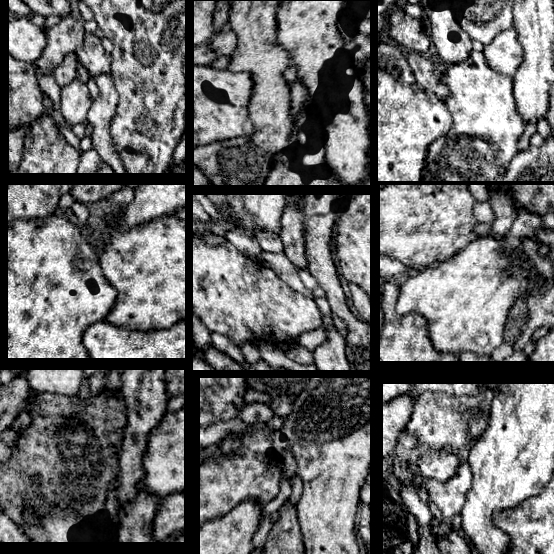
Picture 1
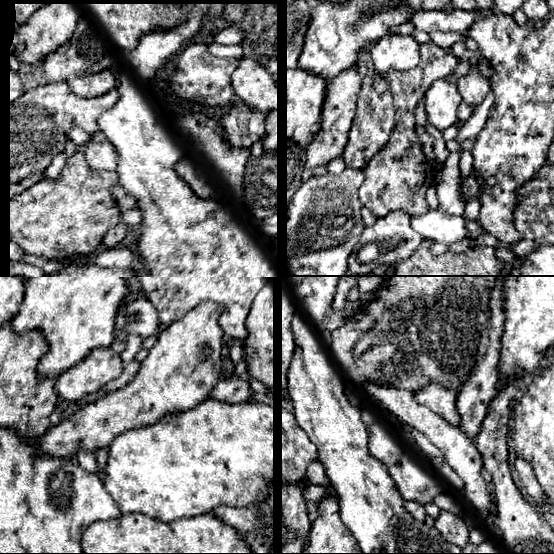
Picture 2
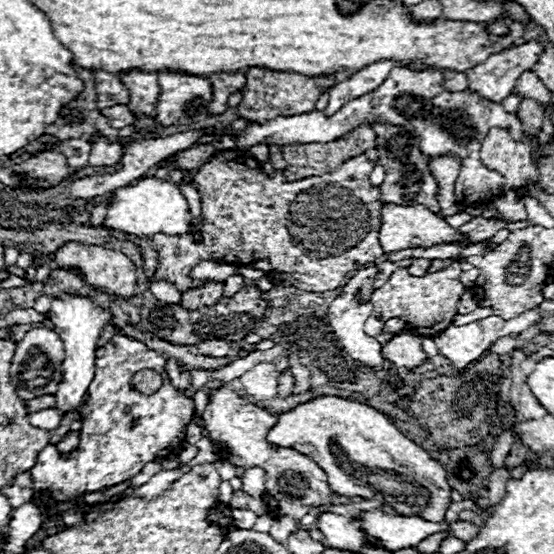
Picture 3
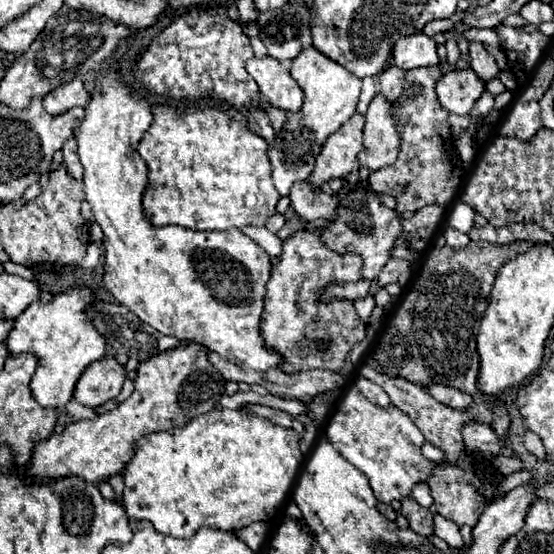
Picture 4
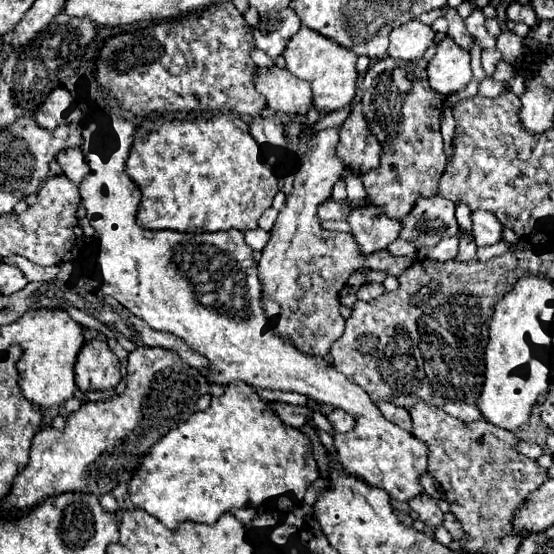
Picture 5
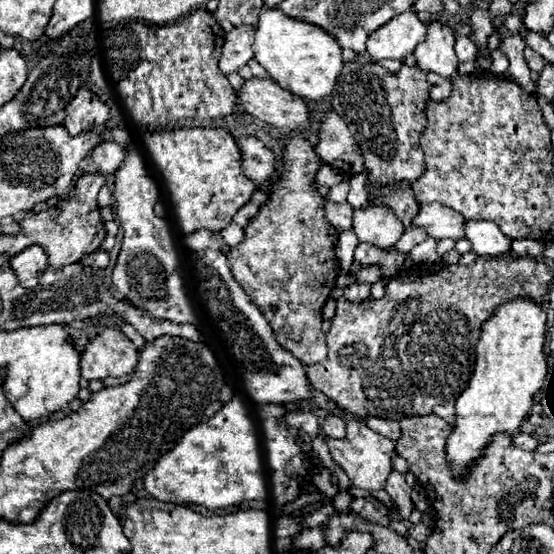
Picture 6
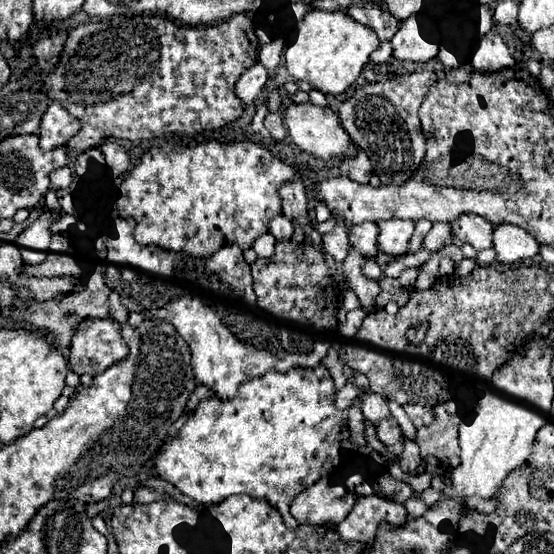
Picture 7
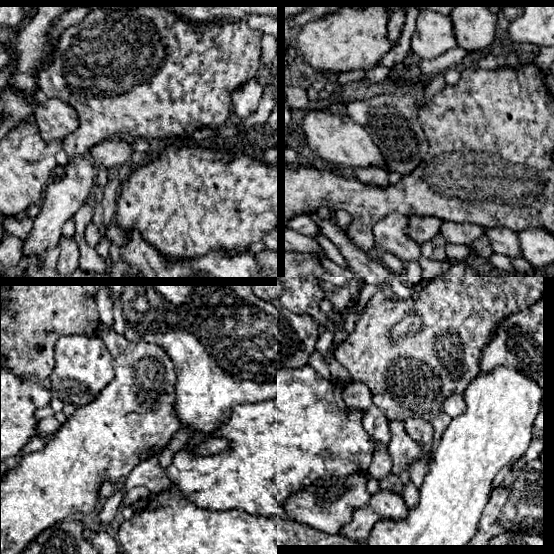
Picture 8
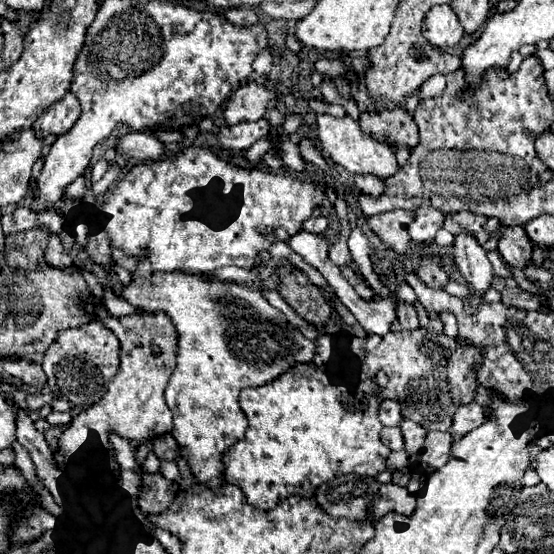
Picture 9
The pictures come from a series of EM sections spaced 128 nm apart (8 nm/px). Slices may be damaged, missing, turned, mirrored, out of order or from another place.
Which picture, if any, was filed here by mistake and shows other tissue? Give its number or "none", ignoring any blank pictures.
3

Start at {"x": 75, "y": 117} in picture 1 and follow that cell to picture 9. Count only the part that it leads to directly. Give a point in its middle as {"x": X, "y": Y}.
{"x": 472, "y": 7}

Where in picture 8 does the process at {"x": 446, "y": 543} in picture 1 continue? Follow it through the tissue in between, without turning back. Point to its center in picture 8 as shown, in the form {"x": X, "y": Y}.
{"x": 115, "y": 153}

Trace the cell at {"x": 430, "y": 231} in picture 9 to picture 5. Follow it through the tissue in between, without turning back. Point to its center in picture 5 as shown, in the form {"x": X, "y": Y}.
{"x": 374, "y": 231}

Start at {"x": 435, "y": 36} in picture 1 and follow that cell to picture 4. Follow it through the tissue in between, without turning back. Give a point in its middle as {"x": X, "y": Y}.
{"x": 278, "y": 87}

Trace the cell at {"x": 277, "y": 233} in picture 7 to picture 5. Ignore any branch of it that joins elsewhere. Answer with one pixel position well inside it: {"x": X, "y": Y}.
{"x": 268, "y": 219}

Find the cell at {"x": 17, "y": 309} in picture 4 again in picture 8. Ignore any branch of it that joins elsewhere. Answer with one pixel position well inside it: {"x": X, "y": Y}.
{"x": 144, "y": 74}

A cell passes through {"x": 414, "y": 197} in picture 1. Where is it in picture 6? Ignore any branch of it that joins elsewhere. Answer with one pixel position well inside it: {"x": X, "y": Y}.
{"x": 71, "y": 231}

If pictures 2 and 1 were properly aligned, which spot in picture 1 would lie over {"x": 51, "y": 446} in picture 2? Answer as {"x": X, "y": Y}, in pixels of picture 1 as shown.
{"x": 58, "y": 245}

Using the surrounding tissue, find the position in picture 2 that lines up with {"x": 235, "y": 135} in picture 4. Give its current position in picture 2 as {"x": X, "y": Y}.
{"x": 224, "y": 159}

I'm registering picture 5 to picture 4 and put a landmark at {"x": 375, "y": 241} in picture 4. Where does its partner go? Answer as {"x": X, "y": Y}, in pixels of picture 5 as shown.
{"x": 358, "y": 238}

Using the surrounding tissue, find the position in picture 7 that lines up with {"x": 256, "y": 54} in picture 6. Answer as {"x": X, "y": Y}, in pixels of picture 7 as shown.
{"x": 285, "y": 63}

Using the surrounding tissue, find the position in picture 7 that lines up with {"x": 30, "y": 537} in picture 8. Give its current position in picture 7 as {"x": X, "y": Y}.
{"x": 29, "y": 523}

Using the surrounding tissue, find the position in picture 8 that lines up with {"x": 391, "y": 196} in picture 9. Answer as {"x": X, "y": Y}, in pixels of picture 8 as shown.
{"x": 400, "y": 200}

